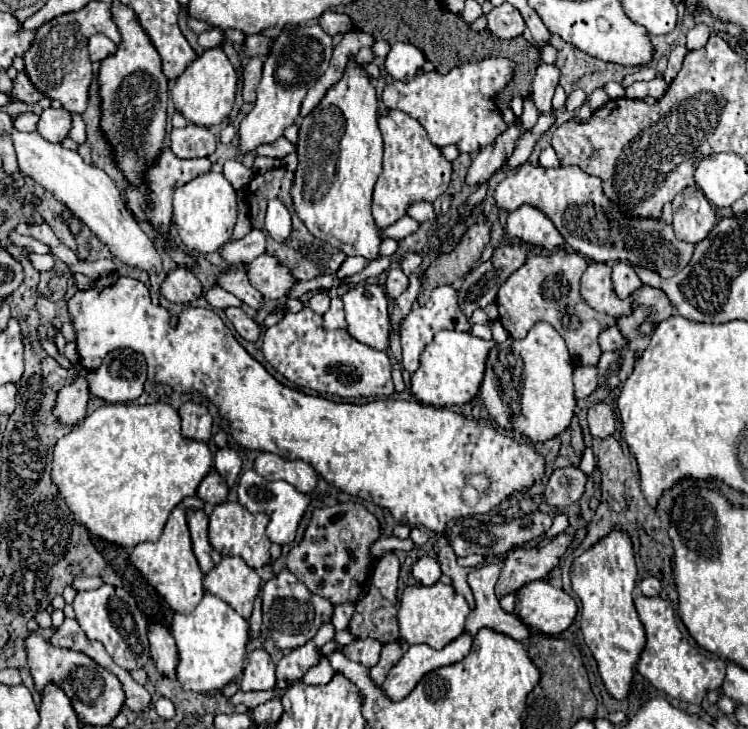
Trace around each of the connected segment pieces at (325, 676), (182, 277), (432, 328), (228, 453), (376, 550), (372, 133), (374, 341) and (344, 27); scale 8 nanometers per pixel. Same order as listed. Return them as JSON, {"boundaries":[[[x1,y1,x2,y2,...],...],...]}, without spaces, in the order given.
{"boundaries":[[[321,658,321,662,317,666,313,666,305,676,303,676,303,682,305,684,327,684,331,678,333,678,333,668,329,664,327,658]],[[175,268,161,284,161,294,175,304,191,304,201,296,201,282,191,270]],[[447,284,447,286,437,286,431,290,431,296,427,300,427,304,423,304,421,308,413,310,407,320,403,322,401,326,401,348,403,348,403,368,413,374,417,368,419,368,419,356,421,352,425,350,425,346,429,342,433,342,433,336,443,330,443,328,449,328,449,330,461,330,461,332,469,332,471,330,471,322,469,318,461,312,461,306,459,306,459,300,457,300,457,290,455,286]],[[219,448,215,454,215,470,225,478,227,486,233,488,239,480,241,472,241,458,231,448]],[[389,536,389,538,377,540,377,542,371,546,371,556,381,556,383,552,394,550,410,551,414,546,415,544,413,544,411,538,399,540,399,538,395,538,395,536]],[[349,62,343,78,331,86,319,106,301,120,297,156,299,164,291,198,307,230,347,256,375,260,381,240,371,216,371,196,377,176,381,174,383,138,377,126,375,88,365,68]],[[359,282,341,294,347,314,347,332,361,344,387,350,389,348,389,314,387,296,373,282]],[[323,12,319,18,317,18,317,24,331,36,335,34,345,34,349,32,353,26,351,26,351,20,347,14,337,14,337,12]]]}

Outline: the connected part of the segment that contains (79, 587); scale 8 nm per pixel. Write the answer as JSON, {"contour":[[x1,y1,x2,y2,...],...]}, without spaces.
{"contour":[[84,577,84,578,75,579,71,584,71,586,79,592,90,589,97,589,101,585,103,585,103,583,104,582,100,577]]}

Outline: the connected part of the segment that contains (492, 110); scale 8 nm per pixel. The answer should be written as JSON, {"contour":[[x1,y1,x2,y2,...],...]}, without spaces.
{"contour":[[487,58,475,64,461,64,449,74,419,72,409,82,393,82,383,90,387,108,397,108,413,116,427,130,429,140,443,148,455,144,459,152,477,152,495,142,507,130,503,116,495,104,495,94,513,80,515,62,509,58]]}

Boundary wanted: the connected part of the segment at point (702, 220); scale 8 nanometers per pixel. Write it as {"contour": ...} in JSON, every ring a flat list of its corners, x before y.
{"contour":[[685,188,673,200,673,230,683,242,701,242,715,226,715,212,699,188]]}

